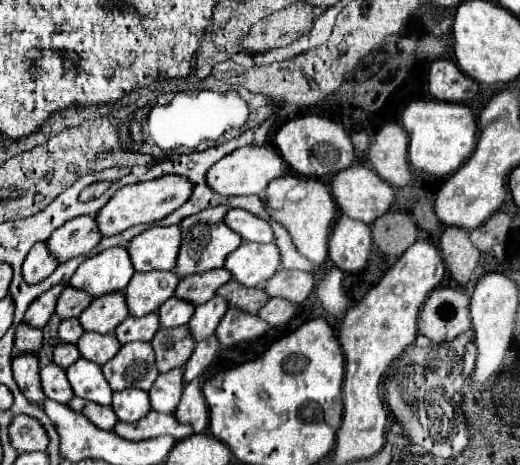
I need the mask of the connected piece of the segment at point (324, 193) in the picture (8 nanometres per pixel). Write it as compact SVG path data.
M284 175L268 185L264 201L268 205L268 211L272 211L272 217L288 229L296 249L308 259L312 259L316 265L324 263L328 255L328 235L338 215L338 205L330 189L324 183L310 177Z

